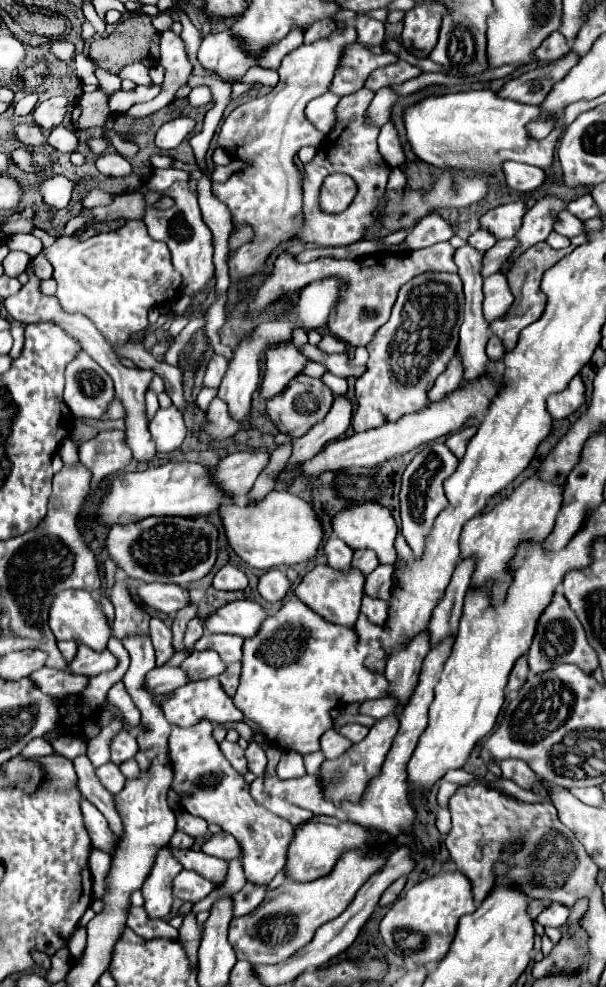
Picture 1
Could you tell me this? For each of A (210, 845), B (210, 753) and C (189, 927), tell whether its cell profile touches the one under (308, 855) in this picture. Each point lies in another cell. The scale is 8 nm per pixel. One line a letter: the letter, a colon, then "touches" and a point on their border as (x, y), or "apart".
A: apart
B: touches (287, 848)
C: apart

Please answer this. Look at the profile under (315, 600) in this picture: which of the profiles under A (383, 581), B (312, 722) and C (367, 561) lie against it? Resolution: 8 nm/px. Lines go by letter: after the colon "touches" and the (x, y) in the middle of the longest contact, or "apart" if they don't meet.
A: touches (363, 584)
B: touches (319, 613)
C: touches (358, 569)

